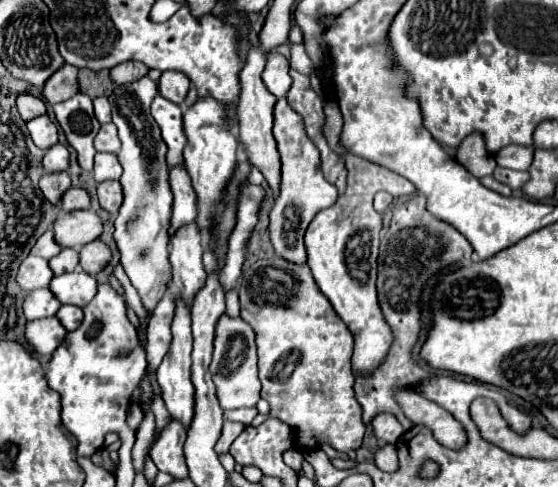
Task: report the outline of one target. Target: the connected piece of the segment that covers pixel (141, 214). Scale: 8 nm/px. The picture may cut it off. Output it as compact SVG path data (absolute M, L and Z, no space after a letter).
M141 77L131 85L115 85L115 91L109 95L113 123L121 139L121 151L117 157L123 165L119 183L125 195L125 201L115 219L113 237L121 253L121 265L149 311L153 311L161 301L171 281L169 219L173 209L173 193L169 187L169 167L165 159L167 145L161 139L161 131L149 111L157 93L157 83L149 77Z

